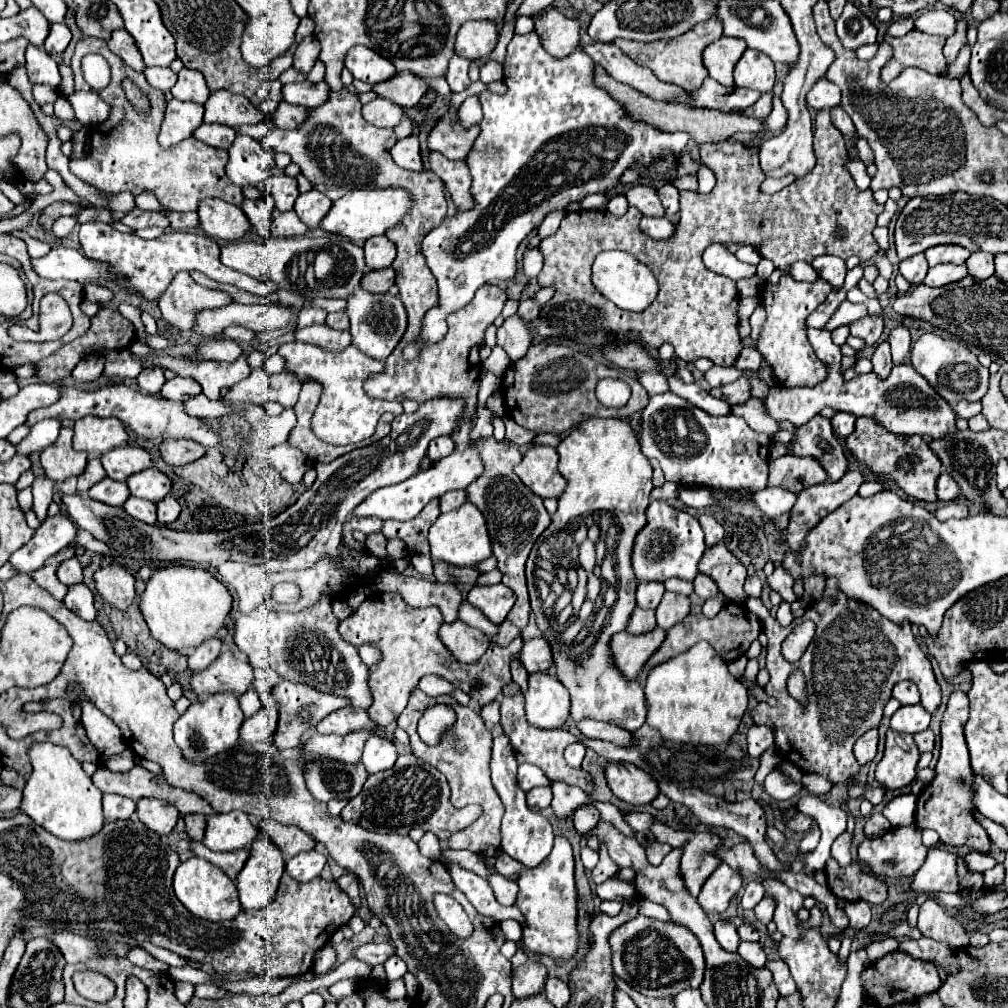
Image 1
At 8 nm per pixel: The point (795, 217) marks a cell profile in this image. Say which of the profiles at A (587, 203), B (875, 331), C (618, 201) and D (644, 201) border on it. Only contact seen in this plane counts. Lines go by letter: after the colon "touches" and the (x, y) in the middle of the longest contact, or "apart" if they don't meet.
A: touches (592, 209)
B: apart
C: touches (615, 215)
D: touches (638, 209)

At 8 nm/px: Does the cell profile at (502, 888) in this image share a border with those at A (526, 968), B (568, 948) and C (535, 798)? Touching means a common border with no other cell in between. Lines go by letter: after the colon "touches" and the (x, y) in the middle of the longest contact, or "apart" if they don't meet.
A: apart
B: touches (517, 892)
C: apart

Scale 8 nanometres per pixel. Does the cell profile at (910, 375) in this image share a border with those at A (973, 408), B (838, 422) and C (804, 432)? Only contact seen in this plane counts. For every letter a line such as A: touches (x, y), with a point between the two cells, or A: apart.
A: touches (954, 411)
B: touches (847, 411)
C: touches (800, 424)

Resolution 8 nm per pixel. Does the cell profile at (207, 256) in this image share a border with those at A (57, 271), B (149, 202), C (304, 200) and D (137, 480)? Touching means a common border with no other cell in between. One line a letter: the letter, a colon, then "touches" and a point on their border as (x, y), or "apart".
A: touches (99, 262)
B: apart
C: apart
D: apart

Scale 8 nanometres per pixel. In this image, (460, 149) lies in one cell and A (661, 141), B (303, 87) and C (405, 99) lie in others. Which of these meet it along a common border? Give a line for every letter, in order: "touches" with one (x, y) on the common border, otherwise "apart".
A: touches (475, 139)
B: apart
C: apart

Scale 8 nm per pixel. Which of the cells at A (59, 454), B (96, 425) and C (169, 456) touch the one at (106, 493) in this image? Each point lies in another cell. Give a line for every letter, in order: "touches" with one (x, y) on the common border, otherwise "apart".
A: apart
B: apart
C: apart

